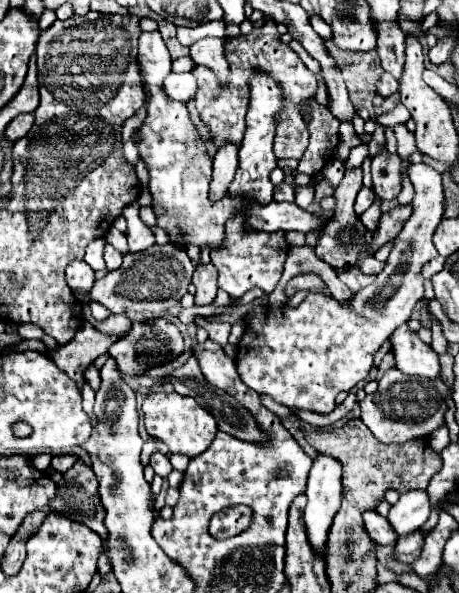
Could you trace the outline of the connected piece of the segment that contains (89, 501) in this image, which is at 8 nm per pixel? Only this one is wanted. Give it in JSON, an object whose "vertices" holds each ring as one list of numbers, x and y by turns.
{"vertices":[[75,462,75,466,69,468,69,470,63,474,61,482,57,484,57,494,55,494,55,498,49,500,49,504,47,504,43,510,37,510,37,512,29,514,29,518,25,518,25,522,23,522,21,530,19,530,21,538,27,538,29,534,33,534,33,530,37,530,37,526,41,526,43,518,47,518,49,512,57,512,57,514,67,516,67,518,71,518,71,520,75,520,75,522,81,522,81,524,85,524,87,528,91,528,93,532,97,532,97,534,101,536,101,540,103,540,101,552,105,552,105,550,107,550,109,530,107,530,107,526,105,526,105,508,103,508,103,504,101,504,101,496,99,496,99,490,97,490,97,488,99,488,99,484,97,484,97,478,95,478,93,470,91,470,89,466,85,466,83,462]]}

